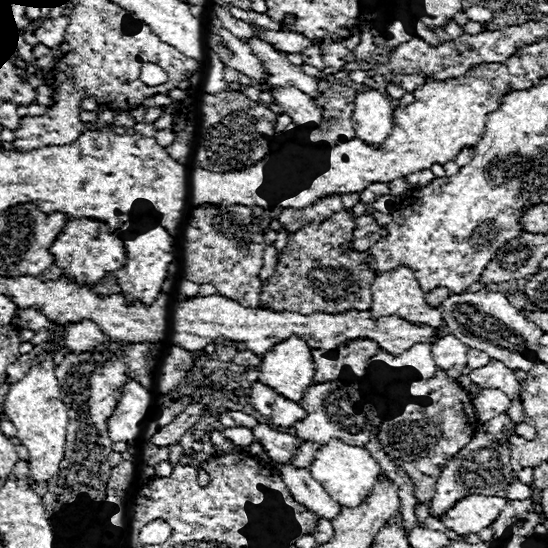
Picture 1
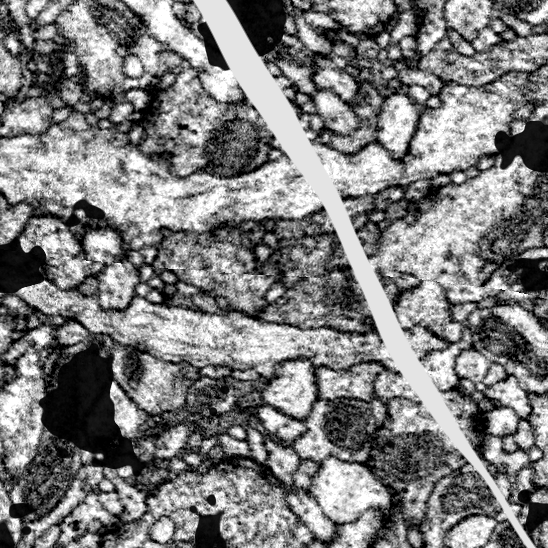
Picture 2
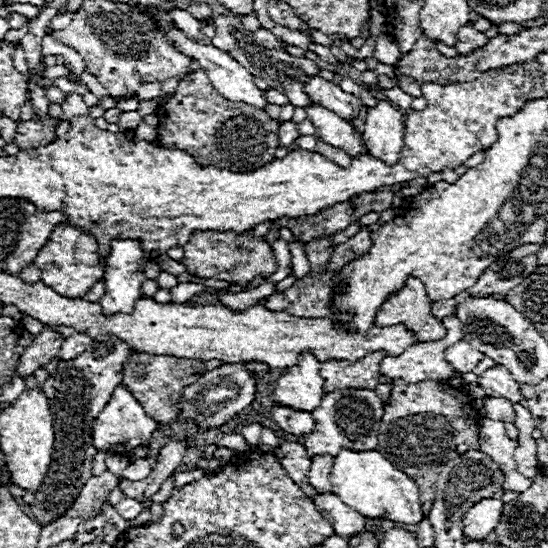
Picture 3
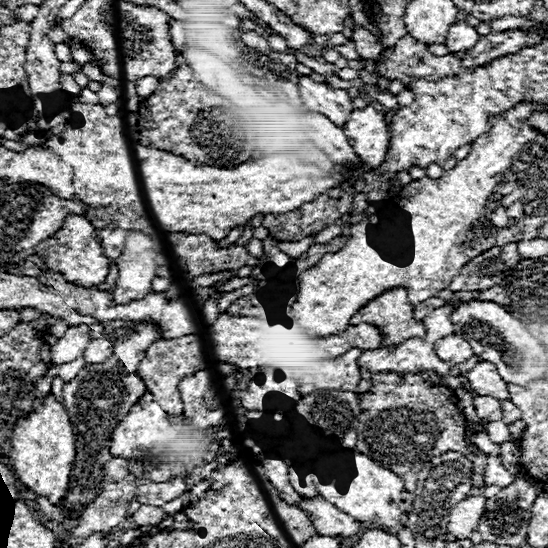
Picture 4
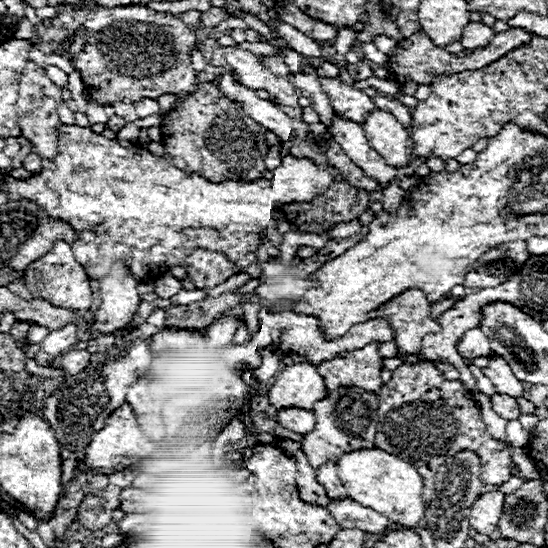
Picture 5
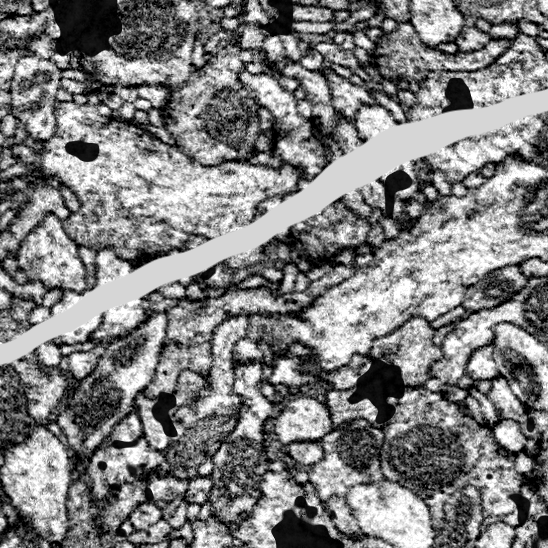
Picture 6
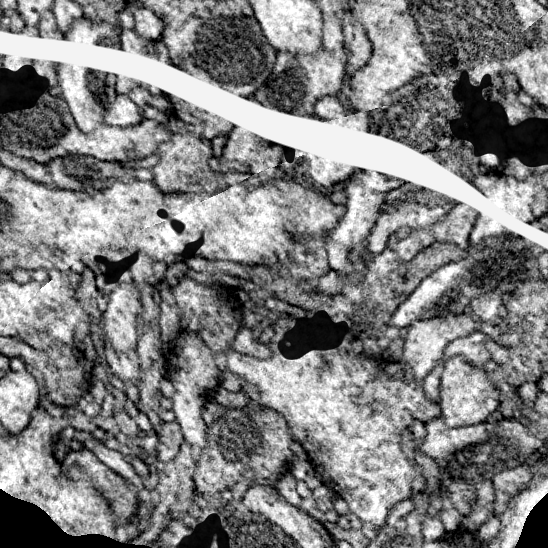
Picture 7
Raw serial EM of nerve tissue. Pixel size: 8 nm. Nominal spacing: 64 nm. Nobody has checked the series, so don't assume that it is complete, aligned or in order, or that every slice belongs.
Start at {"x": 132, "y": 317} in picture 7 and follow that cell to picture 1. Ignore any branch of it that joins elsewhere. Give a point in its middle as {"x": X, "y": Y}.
{"x": 374, "y": 114}

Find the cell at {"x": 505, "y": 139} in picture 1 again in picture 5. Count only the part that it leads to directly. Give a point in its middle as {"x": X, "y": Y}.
{"x": 523, "y": 186}

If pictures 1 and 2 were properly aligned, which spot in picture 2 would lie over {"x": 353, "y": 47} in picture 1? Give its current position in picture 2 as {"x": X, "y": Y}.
{"x": 387, "y": 43}

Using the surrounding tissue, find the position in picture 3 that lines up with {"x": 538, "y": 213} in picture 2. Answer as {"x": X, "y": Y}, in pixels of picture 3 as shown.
{"x": 531, "y": 205}

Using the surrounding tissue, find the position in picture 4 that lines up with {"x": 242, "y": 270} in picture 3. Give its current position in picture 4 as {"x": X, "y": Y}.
{"x": 215, "y": 269}

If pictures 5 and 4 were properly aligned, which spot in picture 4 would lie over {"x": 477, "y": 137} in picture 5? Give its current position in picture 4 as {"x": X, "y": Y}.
{"x": 462, "y": 142}

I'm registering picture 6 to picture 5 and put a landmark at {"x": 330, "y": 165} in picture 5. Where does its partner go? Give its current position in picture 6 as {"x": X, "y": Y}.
{"x": 323, "y": 159}

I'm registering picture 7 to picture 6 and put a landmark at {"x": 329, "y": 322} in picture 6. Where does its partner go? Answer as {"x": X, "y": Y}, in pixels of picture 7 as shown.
{"x": 253, "y": 233}

